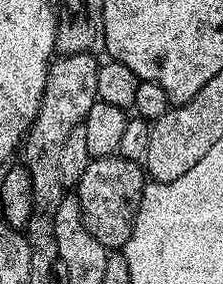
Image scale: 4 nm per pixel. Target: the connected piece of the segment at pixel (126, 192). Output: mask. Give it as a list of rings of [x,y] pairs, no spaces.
[[[121,156],[113,158],[91,158],[84,176],[80,176],[76,197],[88,232],[100,240],[108,252],[118,252],[132,236],[136,212],[140,208],[142,190],[148,181],[143,167],[137,162]]]

